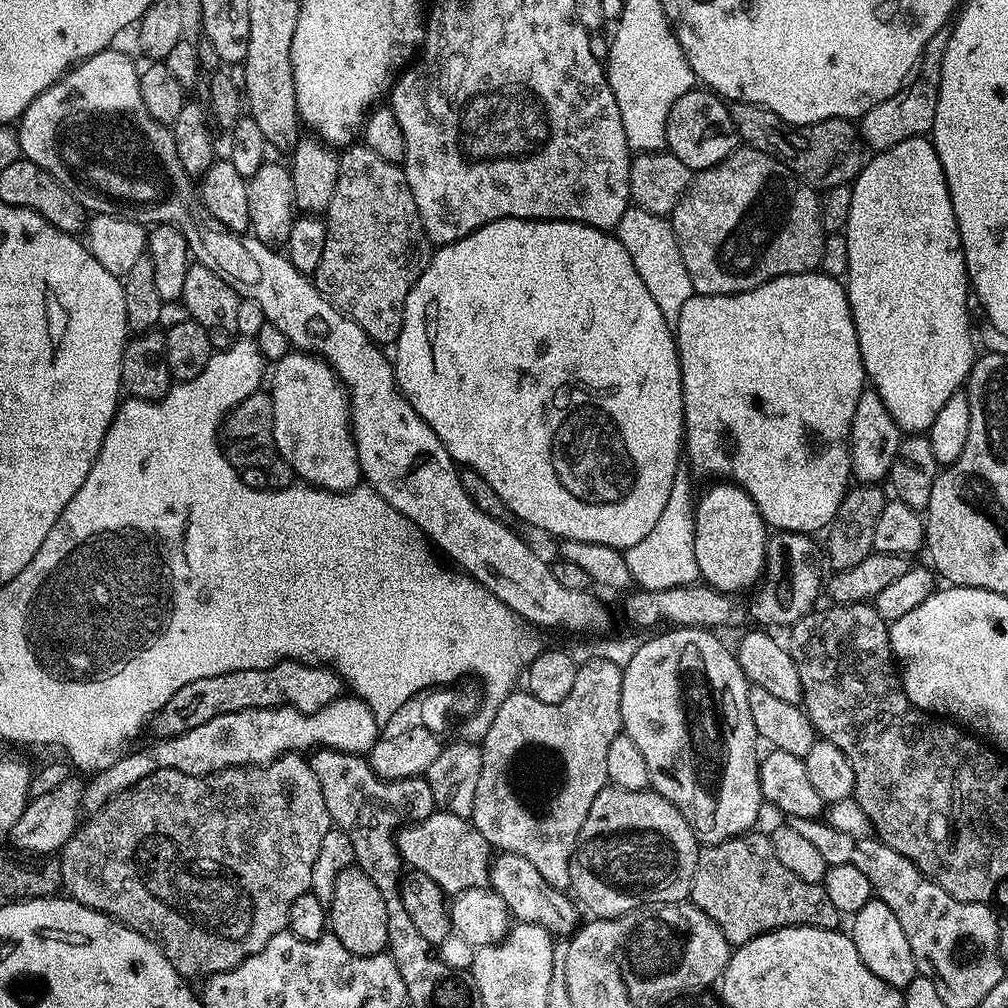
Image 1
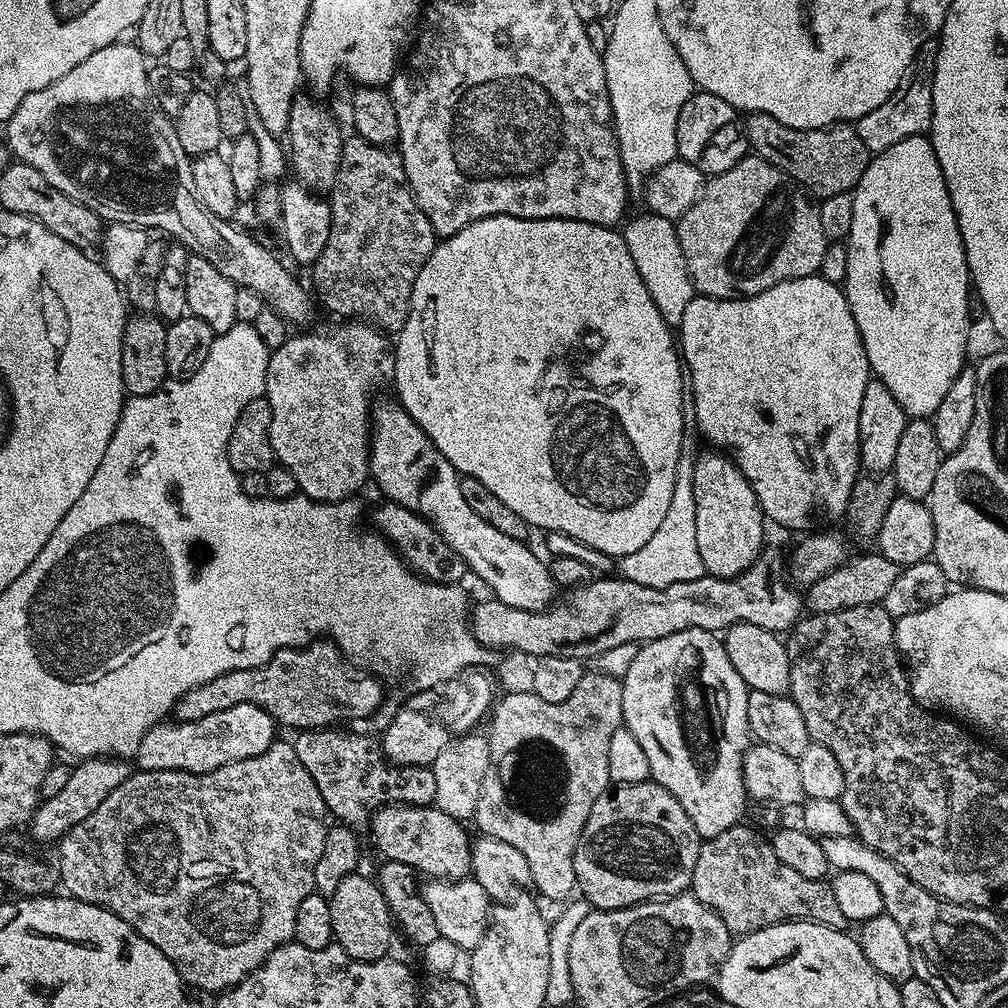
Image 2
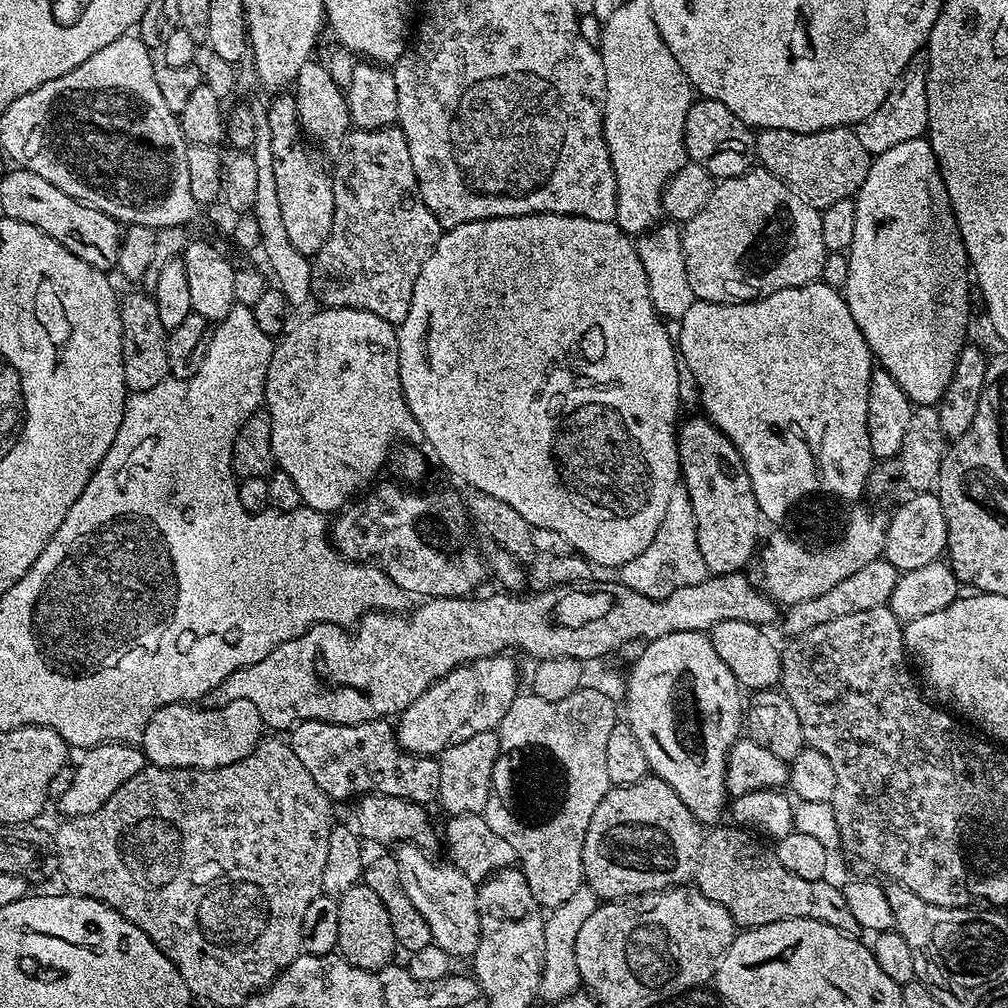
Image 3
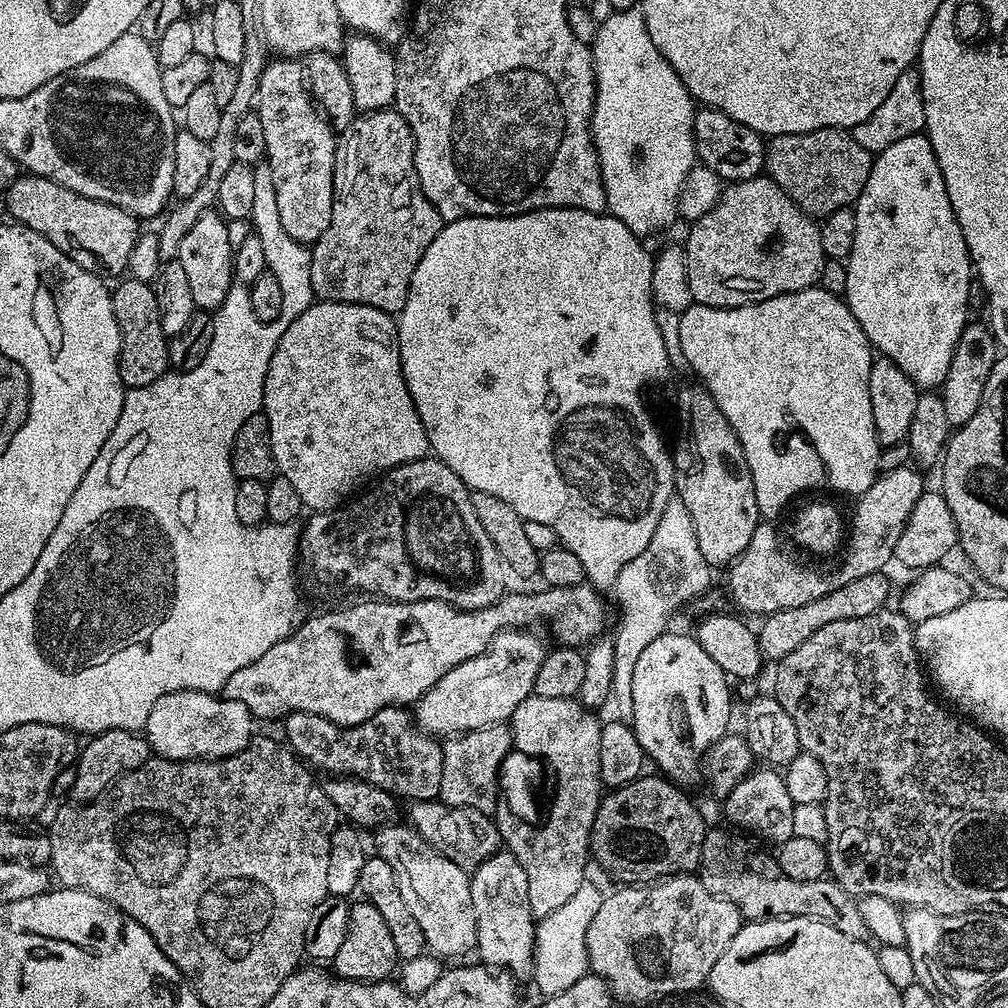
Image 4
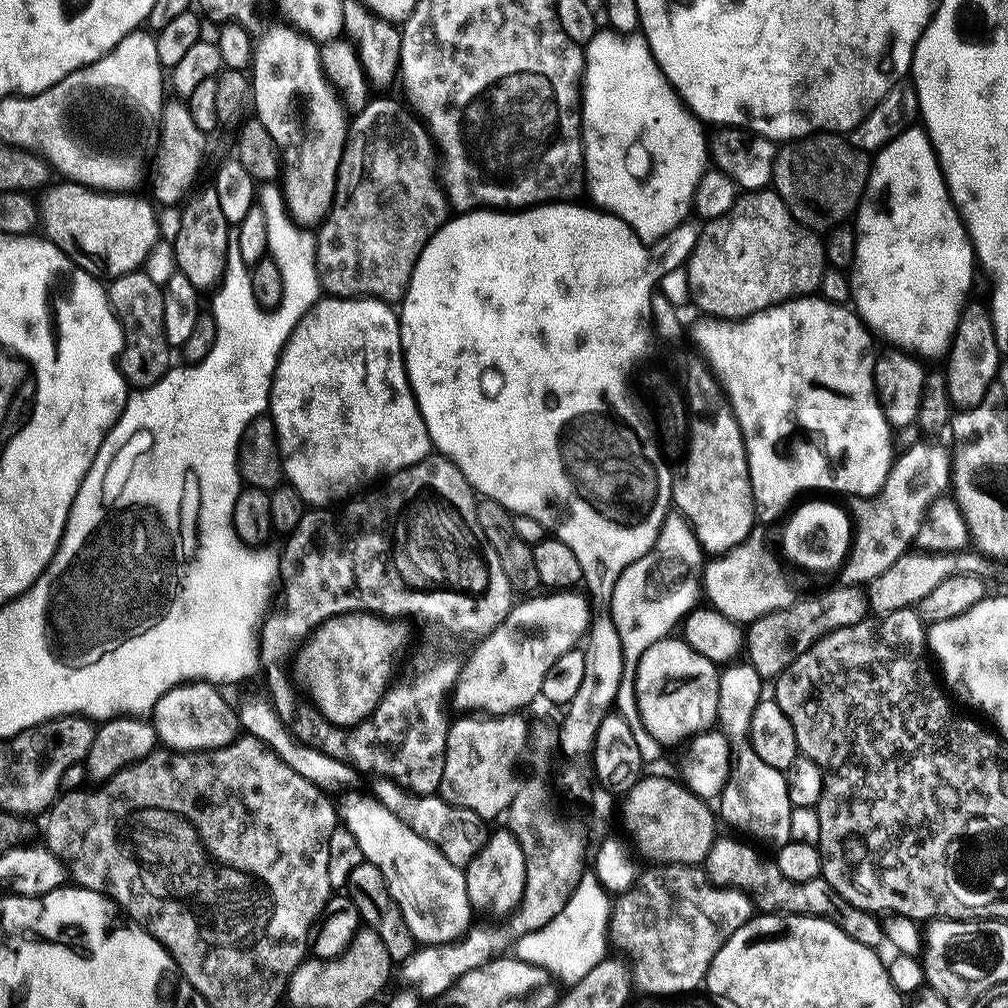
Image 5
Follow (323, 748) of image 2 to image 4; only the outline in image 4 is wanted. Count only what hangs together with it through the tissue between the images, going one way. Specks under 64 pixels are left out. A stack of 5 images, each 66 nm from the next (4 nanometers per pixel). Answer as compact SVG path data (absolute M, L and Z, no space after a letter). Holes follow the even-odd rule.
M393 706L383 708L378 714L374 714L371 723L373 725L380 724L380 729L377 732L346 730L343 724L335 724L318 714L306 714L305 712L291 712L290 715L283 717L282 725L284 724L284 732L288 735L287 747L292 750L296 750L299 744L324 744L328 740L328 732L330 735L336 736L336 765L333 766L331 772L333 777L365 780L366 783L378 786L404 802L436 800L440 795L440 787L442 786L444 749L439 739L421 732L416 727L413 717L409 713L407 716L404 712L407 711L403 707Z

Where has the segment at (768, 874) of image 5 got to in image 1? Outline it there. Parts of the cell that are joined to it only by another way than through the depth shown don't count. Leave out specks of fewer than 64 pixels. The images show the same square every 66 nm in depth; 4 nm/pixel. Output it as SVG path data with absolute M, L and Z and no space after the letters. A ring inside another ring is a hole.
M749 830L740 836L729 836L717 844L701 847L698 854L698 866L694 870L691 903L701 908L728 940L729 945L739 946L758 938L767 932L779 928L835 928L841 927L842 914L830 902L823 883L802 882L798 874L793 874L778 862L774 854L771 835L760 833L760 830Z

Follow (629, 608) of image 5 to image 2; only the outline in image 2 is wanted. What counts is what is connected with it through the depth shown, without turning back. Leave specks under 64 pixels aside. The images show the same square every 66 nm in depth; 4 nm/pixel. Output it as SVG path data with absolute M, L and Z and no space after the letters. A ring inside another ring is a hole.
M685 442L680 445L678 454L678 466L676 467L676 477L674 478L674 494L670 498L670 506L666 509L662 522L658 525L658 530L654 530L654 535L650 537L634 554L626 554L618 564L621 568L623 579L630 582L638 582L642 586L651 588L665 588L674 586L674 582L690 582L694 578L705 575L702 554L698 554L698 533L694 530L694 466L696 465L697 449L692 449L691 443Z

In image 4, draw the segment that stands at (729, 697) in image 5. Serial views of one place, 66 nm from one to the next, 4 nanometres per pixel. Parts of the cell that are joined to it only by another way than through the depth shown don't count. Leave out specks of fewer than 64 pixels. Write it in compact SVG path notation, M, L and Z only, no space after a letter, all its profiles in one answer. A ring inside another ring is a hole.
M760 766L743 776L734 786L734 790L730 790L730 794L723 797L722 804L724 816L733 824L733 829L743 830L761 841L769 840L772 846L786 842L793 835L794 805L786 791L783 775L771 767Z

